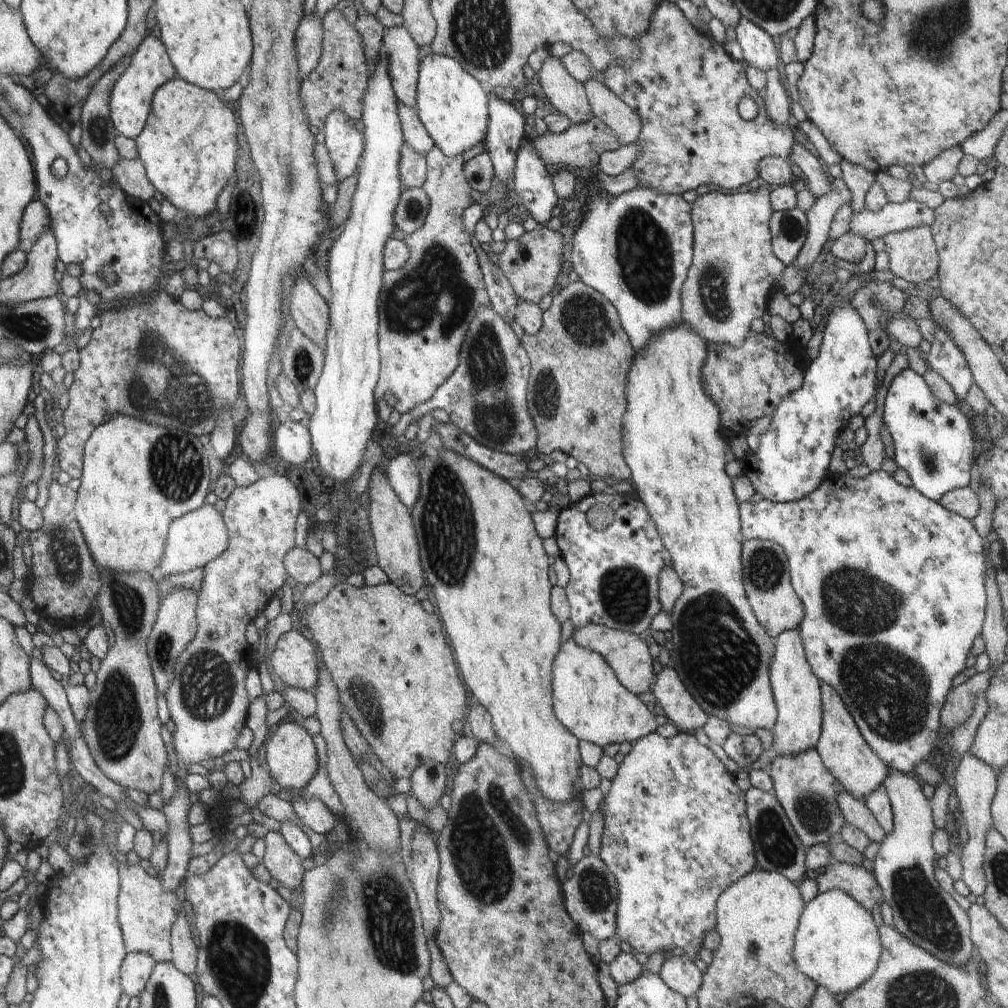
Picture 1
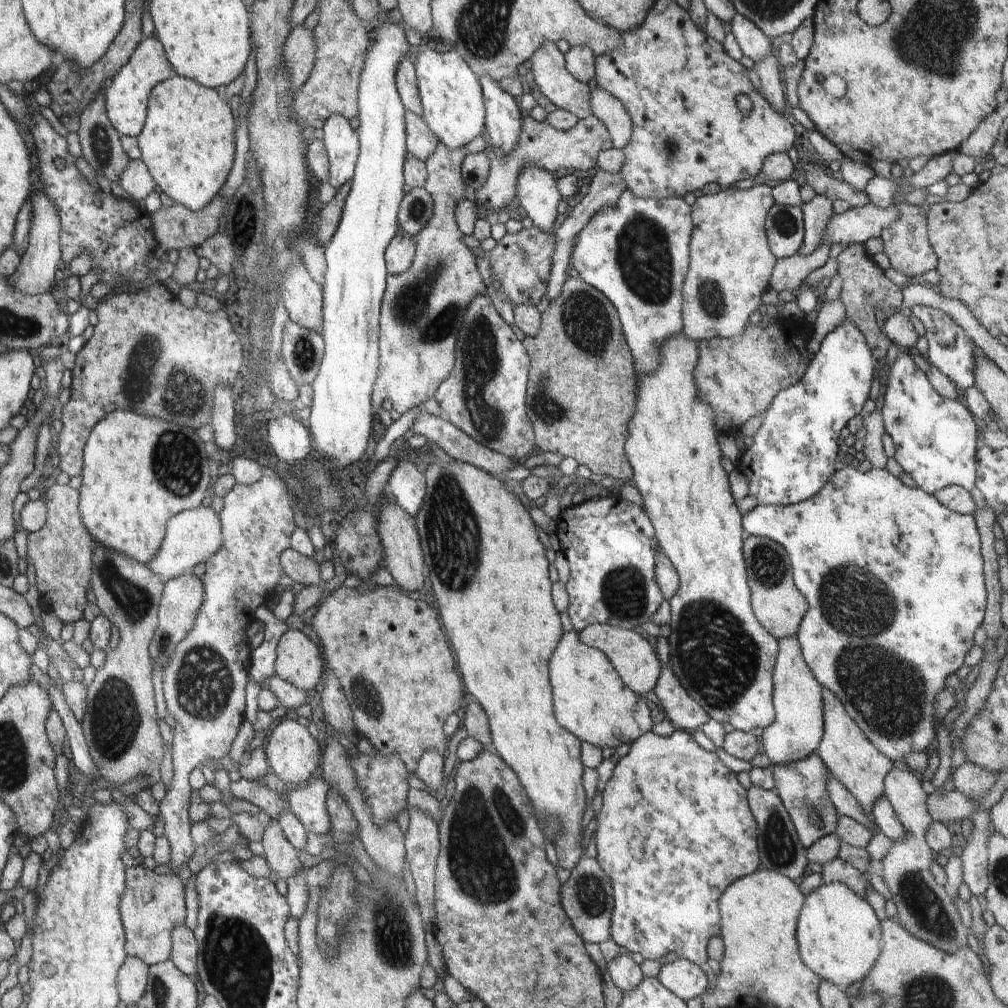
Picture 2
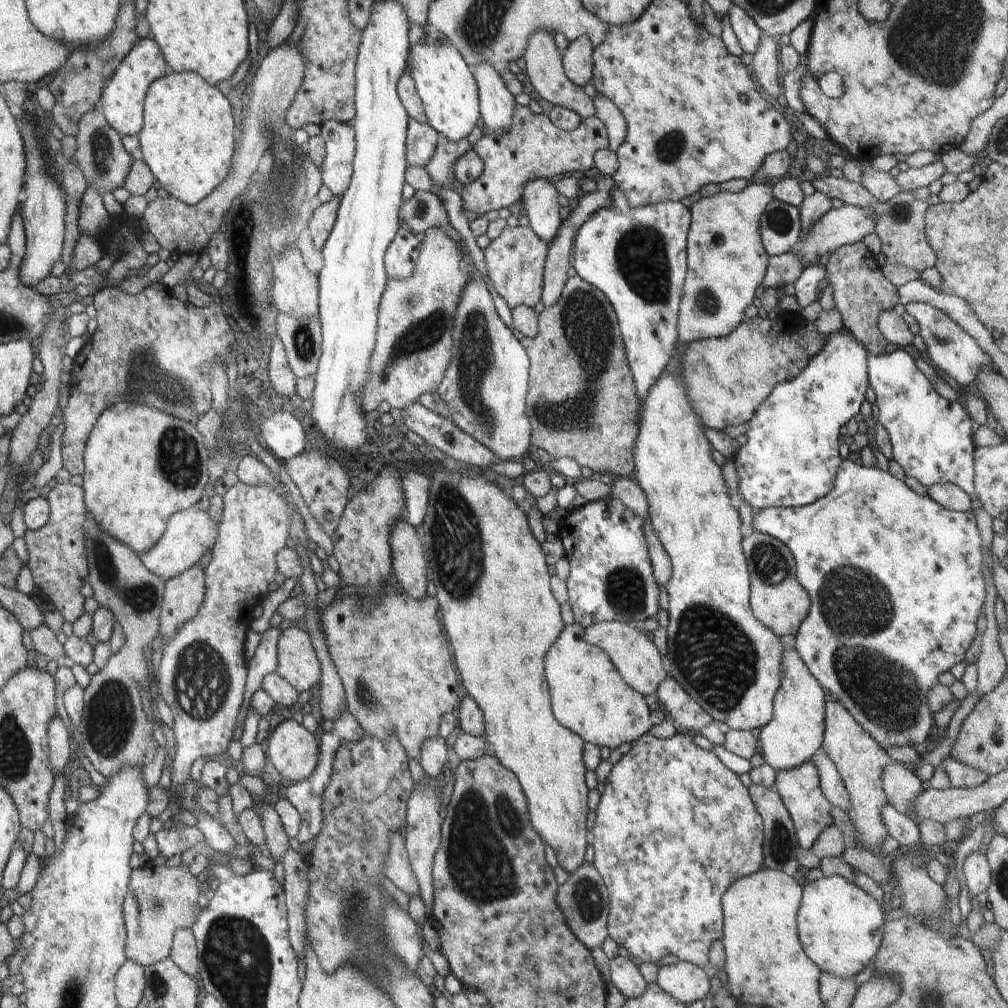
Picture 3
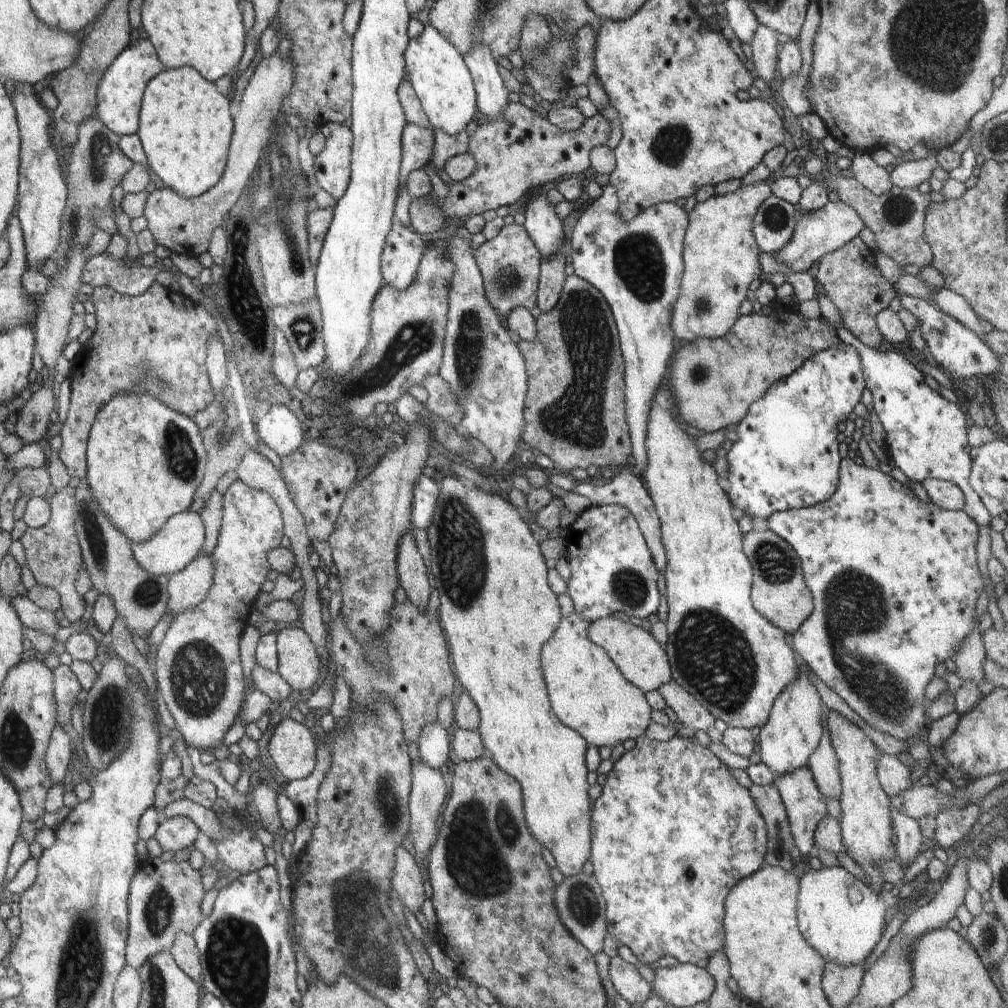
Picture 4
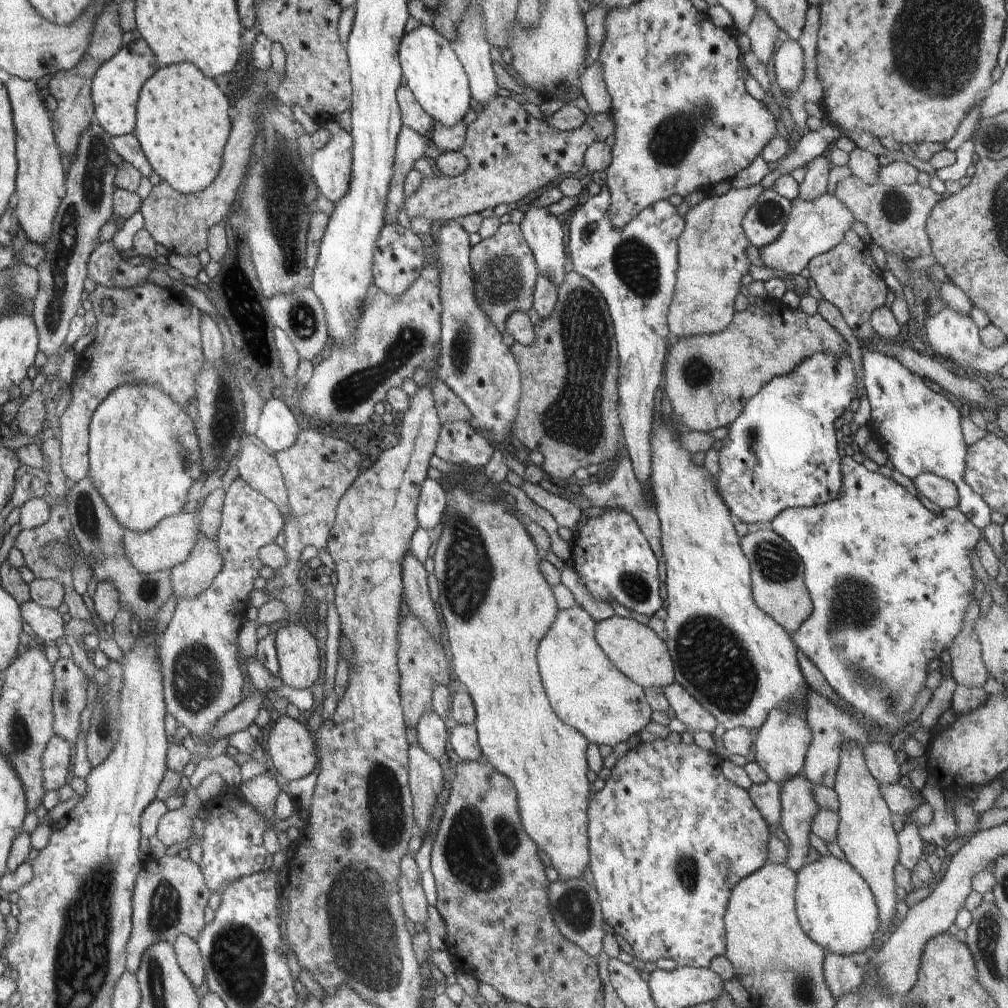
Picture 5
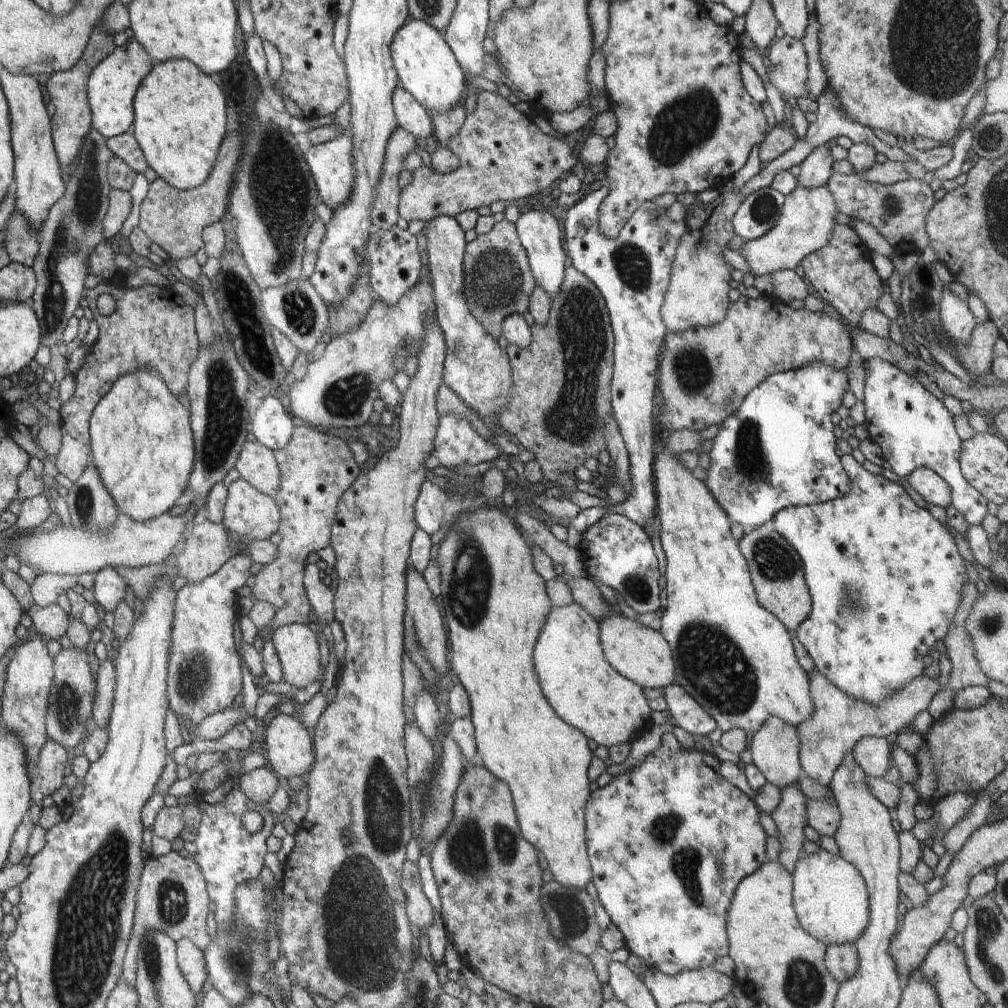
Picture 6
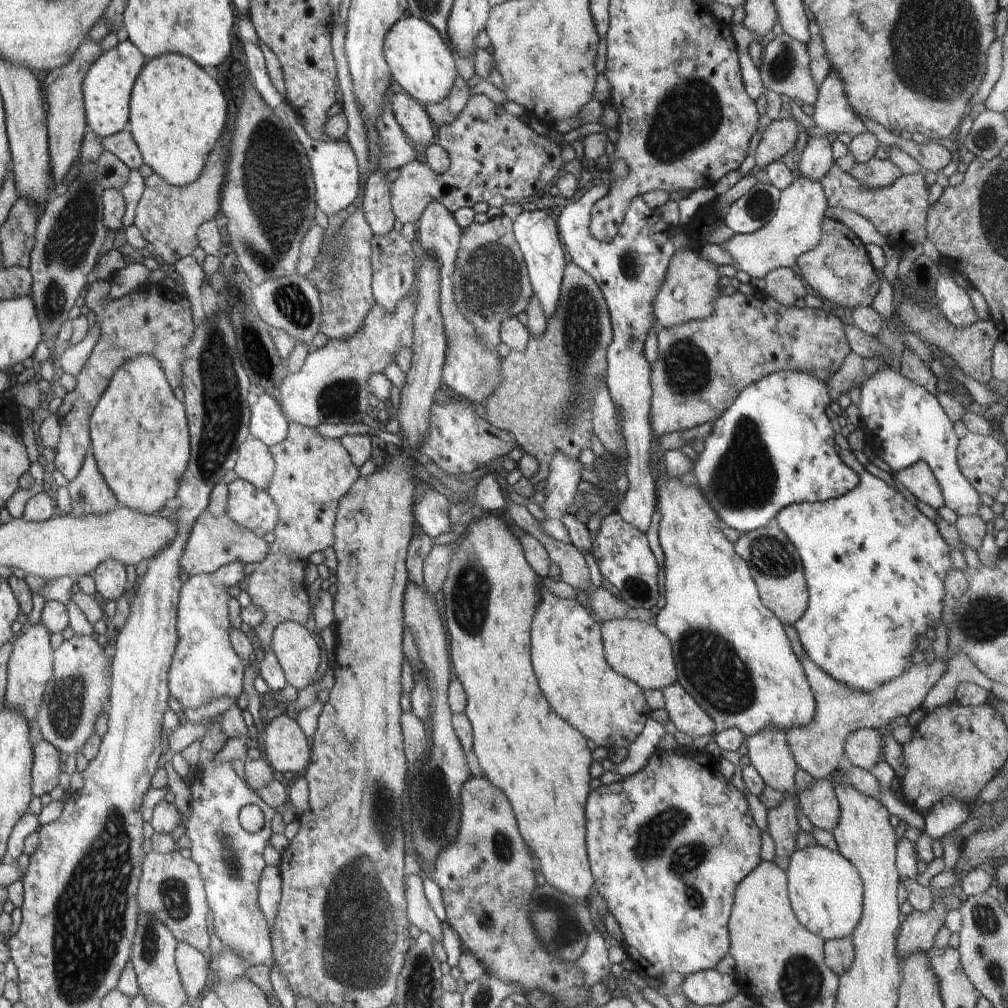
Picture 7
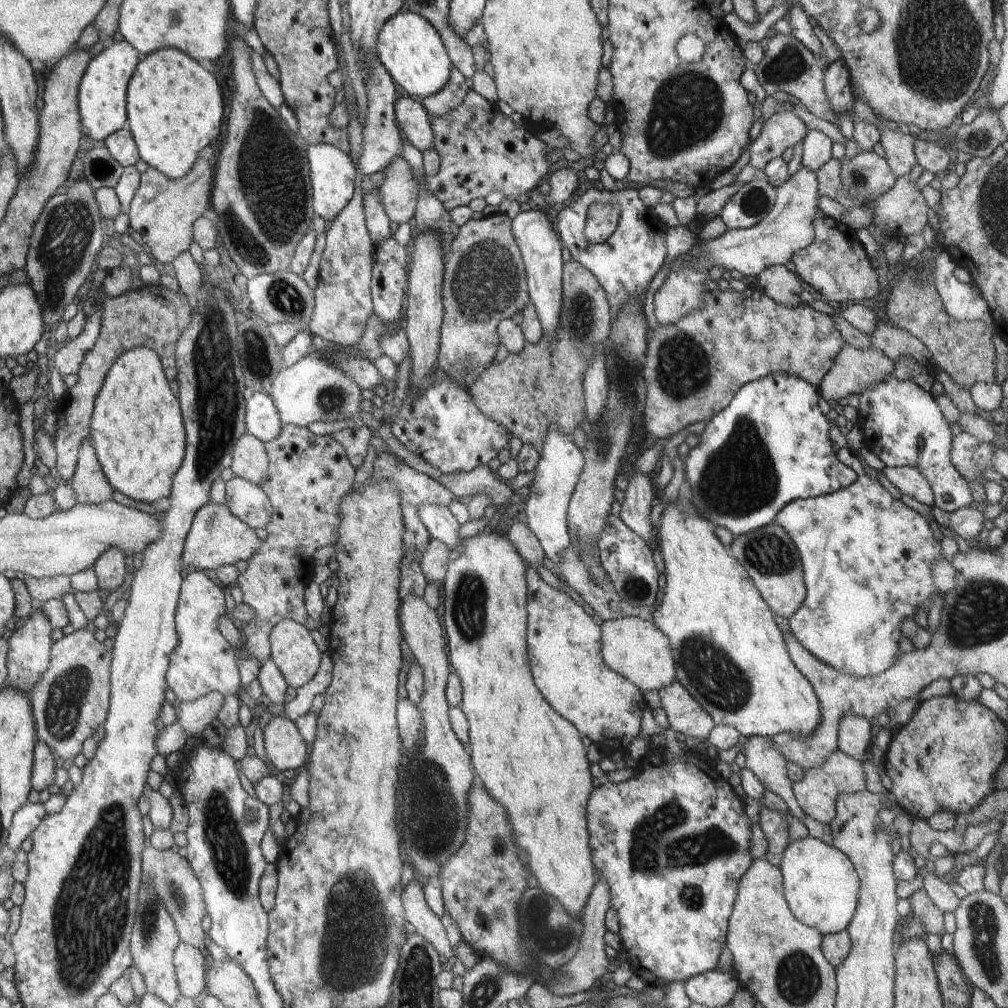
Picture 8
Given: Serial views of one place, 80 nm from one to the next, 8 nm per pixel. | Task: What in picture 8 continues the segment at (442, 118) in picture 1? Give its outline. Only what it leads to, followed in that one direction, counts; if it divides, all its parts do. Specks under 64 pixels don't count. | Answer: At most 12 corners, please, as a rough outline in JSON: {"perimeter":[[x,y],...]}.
{"perimeter":[[412,11],[382,25],[377,53],[417,100],[453,68],[438,31]]}

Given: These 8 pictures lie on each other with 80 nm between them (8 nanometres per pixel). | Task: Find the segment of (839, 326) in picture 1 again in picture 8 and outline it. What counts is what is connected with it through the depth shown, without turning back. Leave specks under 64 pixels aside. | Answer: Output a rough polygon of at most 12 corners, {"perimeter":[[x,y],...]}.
{"perimeter":[[742,386],[682,449],[690,500],[737,537],[857,479],[817,386]]}

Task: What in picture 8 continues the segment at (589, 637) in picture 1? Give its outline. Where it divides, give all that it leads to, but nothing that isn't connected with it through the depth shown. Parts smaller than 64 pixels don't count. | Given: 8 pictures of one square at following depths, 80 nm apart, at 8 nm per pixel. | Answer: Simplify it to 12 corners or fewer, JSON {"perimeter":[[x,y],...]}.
{"perimeter":[[652,621],[601,625],[601,653],[643,693],[677,680],[670,639]]}

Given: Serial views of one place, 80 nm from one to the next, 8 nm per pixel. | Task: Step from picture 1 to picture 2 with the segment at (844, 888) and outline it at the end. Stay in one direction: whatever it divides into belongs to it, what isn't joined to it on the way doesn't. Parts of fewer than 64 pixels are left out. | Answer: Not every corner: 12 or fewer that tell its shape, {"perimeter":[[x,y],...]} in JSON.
{"perimeter":[[840,857],[823,864],[824,885],[845,884],[866,899],[868,875]]}

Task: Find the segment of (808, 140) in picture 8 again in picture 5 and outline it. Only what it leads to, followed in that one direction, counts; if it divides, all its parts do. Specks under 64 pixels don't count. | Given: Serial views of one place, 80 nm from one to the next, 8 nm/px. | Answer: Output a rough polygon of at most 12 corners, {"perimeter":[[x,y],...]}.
{"perimeter":[[828,153],[812,159],[799,184],[811,200],[826,193],[832,165]]}

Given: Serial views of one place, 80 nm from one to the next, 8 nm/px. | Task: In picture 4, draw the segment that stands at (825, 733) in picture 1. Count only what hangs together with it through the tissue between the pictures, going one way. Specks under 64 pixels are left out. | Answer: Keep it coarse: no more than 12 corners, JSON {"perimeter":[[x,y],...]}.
{"perimeter":[[834,709],[844,852],[880,895],[877,862],[896,858],[883,752]]}

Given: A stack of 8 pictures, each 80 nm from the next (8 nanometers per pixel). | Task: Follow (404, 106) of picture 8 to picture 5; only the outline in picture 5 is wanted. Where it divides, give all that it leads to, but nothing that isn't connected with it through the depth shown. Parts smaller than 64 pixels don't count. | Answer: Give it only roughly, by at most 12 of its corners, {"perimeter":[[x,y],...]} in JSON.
{"perimeter":[[401,84],[397,103],[404,126],[429,136],[433,118]]}

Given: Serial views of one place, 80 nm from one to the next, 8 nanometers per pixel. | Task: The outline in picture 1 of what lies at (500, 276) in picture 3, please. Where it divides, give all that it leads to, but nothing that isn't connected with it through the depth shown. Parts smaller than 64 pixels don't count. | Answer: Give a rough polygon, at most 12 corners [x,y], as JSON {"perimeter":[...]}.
{"perimeter":[[545,226],[506,241],[496,263],[518,300],[557,284],[567,237]]}

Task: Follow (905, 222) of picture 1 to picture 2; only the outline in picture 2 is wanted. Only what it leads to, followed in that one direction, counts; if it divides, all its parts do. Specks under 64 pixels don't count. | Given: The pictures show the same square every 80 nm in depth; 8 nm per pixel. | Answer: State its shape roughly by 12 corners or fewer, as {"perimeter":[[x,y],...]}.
{"perimeter":[[872,203],[833,216],[832,243],[878,238],[900,218],[895,204]]}

